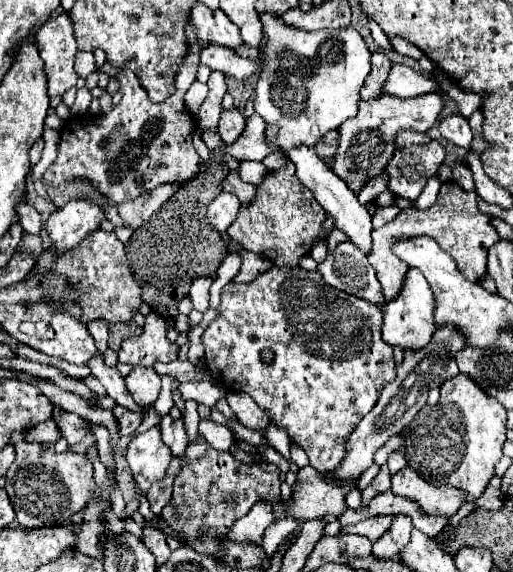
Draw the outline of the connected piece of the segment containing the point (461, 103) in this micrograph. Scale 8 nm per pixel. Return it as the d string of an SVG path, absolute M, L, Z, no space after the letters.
M435 70L435 78L441 80L443 92L445 92L451 100L457 102L457 106L459 106L459 110L461 110L461 114L463 114L465 118L469 118L475 110L481 108L481 104L483 104L483 96L481 96L481 94L465 92L465 90L461 90L459 86L451 86L451 84L447 82L447 78L439 74L439 70Z

